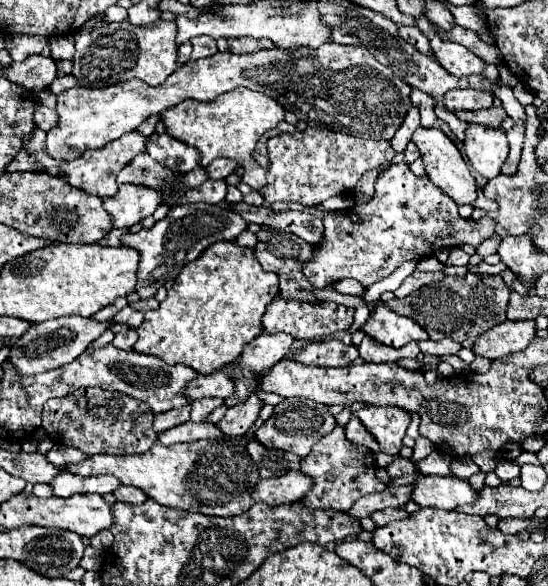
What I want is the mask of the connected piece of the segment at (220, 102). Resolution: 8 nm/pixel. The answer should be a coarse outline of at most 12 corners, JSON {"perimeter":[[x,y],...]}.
{"perimeter":[[237,88],[213,102],[161,112],[167,134],[193,146],[201,166],[245,164],[261,192],[257,140],[285,118],[269,96]]}

